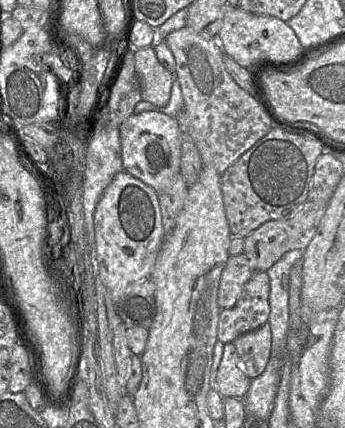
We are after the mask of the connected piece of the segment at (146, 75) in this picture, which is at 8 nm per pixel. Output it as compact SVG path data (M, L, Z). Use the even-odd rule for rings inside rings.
M153 47L137 49L134 60L142 100L158 107L166 106L170 99L174 74L159 62Z

